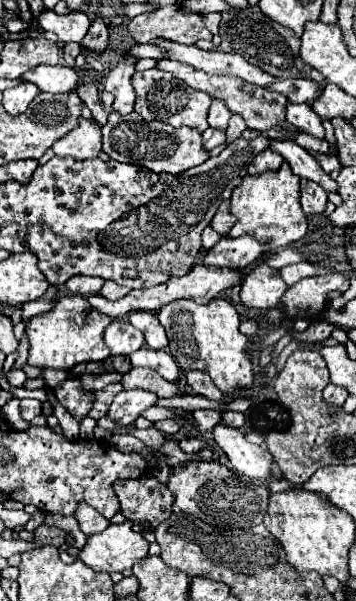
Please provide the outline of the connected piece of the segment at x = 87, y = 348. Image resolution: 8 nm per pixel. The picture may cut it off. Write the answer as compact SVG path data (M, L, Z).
M60 297L52 311L36 315L26 323L26 335L30 339L28 365L42 369L72 369L78 363L104 361L110 355L110 349L104 345L102 333L110 321L110 317L94 311L84 297Z

